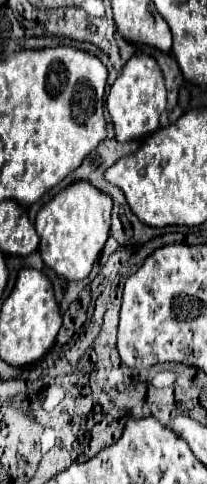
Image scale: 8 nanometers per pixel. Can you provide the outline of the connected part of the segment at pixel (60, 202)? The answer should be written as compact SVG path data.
M75 181L49 203L45 203L35 219L35 231L41 239L39 253L45 265L67 281L85 279L109 237L111 207L111 197L87 181Z

